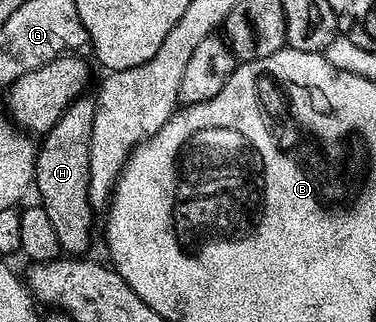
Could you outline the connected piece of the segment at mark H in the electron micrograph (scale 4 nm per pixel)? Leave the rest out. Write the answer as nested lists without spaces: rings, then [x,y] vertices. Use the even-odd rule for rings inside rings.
[[[83,94],[73,100],[62,117],[41,137],[34,157],[33,187],[38,188],[40,206],[48,214],[60,238],[62,252],[78,258],[90,248],[90,226],[94,222],[90,202],[90,139],[94,121],[94,100]]]

